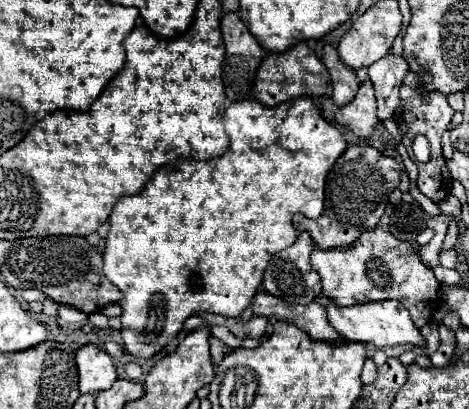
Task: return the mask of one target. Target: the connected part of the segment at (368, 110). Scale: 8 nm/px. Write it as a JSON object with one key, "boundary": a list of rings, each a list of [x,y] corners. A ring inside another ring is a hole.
{"boundary":[[[370,79],[360,83],[356,99],[352,99],[352,103],[338,107],[334,119],[336,119],[336,123],[350,127],[362,139],[372,135],[374,127],[378,125],[378,117],[376,117],[374,87],[372,87]]]}

